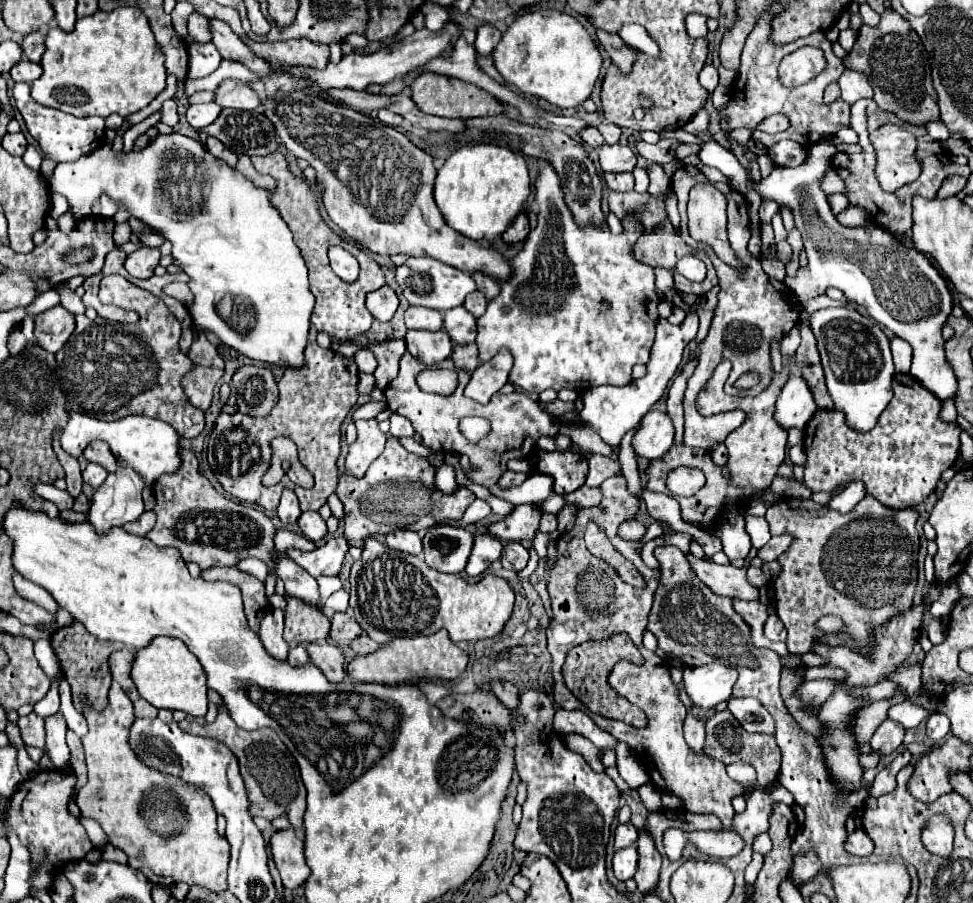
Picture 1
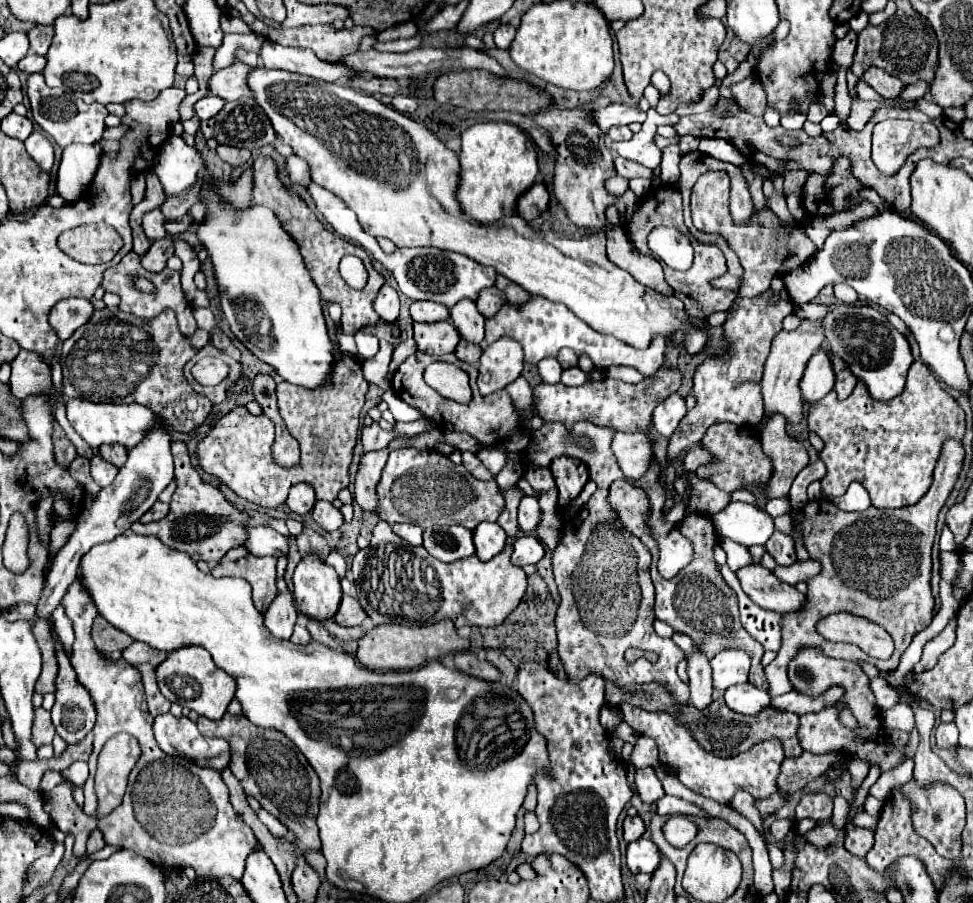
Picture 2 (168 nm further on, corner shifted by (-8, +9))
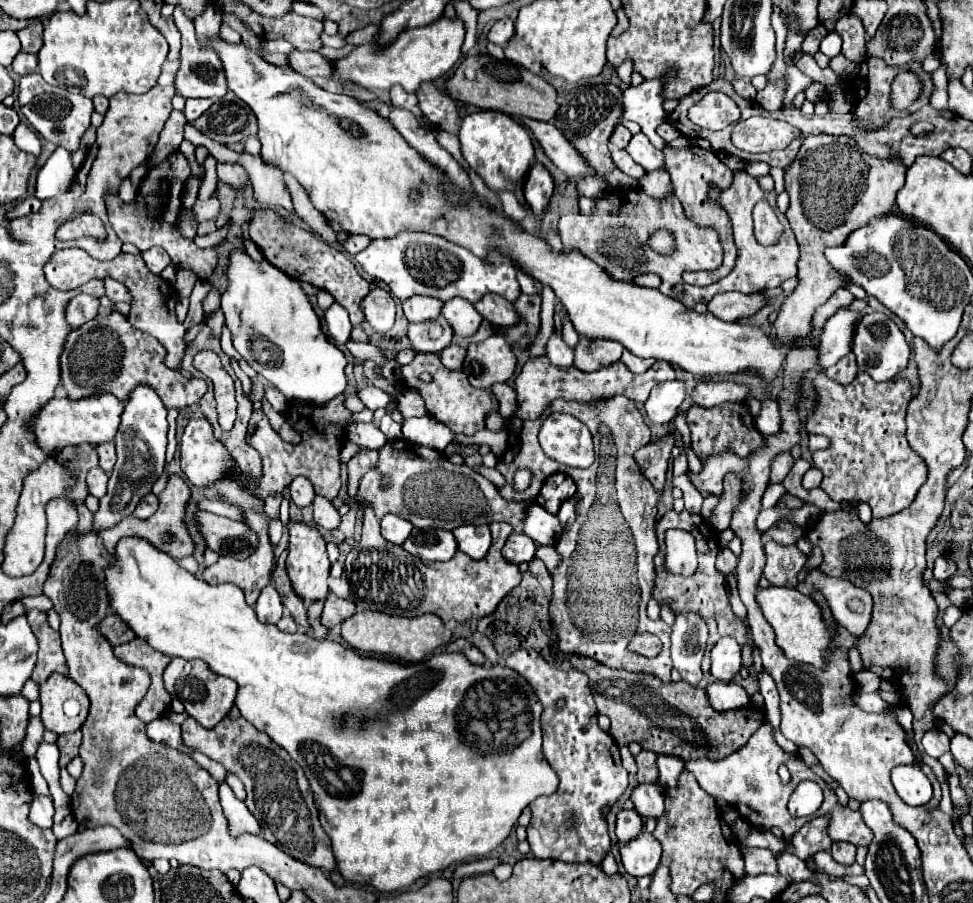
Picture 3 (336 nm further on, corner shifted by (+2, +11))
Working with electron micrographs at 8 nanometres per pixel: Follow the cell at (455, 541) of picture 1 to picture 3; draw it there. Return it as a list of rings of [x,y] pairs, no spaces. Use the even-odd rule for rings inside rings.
[[[414,527],[410,537],[402,543],[402,549],[426,561],[448,561],[458,551],[452,531],[438,527],[432,527],[428,531],[418,531]]]

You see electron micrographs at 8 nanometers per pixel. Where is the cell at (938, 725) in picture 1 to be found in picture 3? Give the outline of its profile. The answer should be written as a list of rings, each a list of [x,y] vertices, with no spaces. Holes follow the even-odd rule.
[[[936,727],[930,729],[930,731],[926,731],[926,735],[922,739],[922,745],[924,745],[926,755],[930,755],[934,759],[938,759],[946,751],[950,751],[950,739],[948,739],[948,735],[944,731],[936,729]]]

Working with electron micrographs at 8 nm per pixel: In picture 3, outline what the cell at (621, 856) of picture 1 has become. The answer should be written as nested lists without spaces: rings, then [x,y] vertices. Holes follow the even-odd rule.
[[[642,831],[636,839],[620,845],[622,865],[626,873],[632,877],[652,875],[660,865],[660,855],[662,855],[662,845],[648,831]]]

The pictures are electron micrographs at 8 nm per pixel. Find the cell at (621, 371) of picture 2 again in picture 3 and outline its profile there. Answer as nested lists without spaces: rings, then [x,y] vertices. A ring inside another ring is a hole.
[[[580,337],[574,347],[574,367],[580,371],[596,371],[598,367],[618,361],[622,357],[622,351],[622,343],[616,343],[612,339]]]

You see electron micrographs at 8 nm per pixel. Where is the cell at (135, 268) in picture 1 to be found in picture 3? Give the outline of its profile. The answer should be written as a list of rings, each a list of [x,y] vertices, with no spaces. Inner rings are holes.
[[[152,247],[148,251],[142,253],[148,269],[154,273],[154,275],[160,275],[168,265],[170,265],[170,257],[166,255],[166,251],[162,251],[160,247]]]

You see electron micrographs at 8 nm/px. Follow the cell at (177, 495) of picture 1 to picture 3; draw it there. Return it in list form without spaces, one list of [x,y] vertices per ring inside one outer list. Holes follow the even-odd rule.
[[[172,475],[166,483],[166,489],[162,491],[162,499],[160,499],[160,507],[158,511],[148,517],[148,519],[136,519],[134,515],[122,519],[120,523],[116,523],[114,527],[108,527],[108,529],[102,529],[100,531],[100,537],[104,541],[104,547],[106,551],[112,555],[114,549],[116,549],[116,543],[122,539],[122,537],[140,537],[140,539],[146,539],[148,543],[152,543],[158,551],[164,551],[166,555],[170,555],[172,559],[182,559],[182,557],[188,557],[192,555],[194,551],[194,543],[184,527],[184,509],[186,509],[186,503],[190,499],[190,487],[186,485],[186,481],[178,475]]]

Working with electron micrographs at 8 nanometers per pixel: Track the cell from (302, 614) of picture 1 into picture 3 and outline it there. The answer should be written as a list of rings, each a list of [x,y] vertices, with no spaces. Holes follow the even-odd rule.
[[[290,521],[288,533],[290,533],[290,543],[288,543],[286,571],[290,575],[290,581],[292,581],[296,595],[300,595],[304,601],[324,599],[328,595],[326,579],[328,579],[328,573],[330,573],[330,561],[328,561],[326,543],[324,543],[320,531],[312,525],[306,525],[306,523],[300,523],[300,521]]]

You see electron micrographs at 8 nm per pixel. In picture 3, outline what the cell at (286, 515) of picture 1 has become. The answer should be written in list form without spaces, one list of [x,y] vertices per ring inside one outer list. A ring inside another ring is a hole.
[[[296,477],[290,483],[290,499],[298,505],[298,507],[308,507],[314,499],[314,487],[306,477]]]

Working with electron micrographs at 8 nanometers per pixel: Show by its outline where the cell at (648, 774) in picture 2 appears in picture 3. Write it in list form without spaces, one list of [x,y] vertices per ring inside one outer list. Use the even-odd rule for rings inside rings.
[[[638,785],[632,791],[634,809],[644,817],[660,819],[664,815],[664,791],[660,785]]]

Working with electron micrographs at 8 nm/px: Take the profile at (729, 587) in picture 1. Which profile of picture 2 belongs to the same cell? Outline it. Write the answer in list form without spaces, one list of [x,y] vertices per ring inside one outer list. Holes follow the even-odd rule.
[[[758,563],[738,569],[736,577],[744,593],[762,609],[786,613],[786,611],[798,611],[806,603],[806,597],[798,593],[796,587],[778,581],[774,573],[770,573]]]

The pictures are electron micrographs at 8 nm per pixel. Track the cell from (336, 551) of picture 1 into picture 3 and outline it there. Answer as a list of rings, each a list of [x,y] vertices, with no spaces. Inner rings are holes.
[[[200,499],[198,507],[204,509],[204,511],[210,511],[210,513],[218,513],[218,515],[242,521],[240,509],[236,505],[232,505],[232,503],[228,503],[228,501],[222,501],[222,499]]]

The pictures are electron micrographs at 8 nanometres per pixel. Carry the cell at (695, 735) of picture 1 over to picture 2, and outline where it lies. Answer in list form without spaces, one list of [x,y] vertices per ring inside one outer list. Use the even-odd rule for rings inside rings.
[[[702,651],[688,657],[688,677],[690,677],[690,703],[696,709],[706,709],[712,703],[712,671],[708,659]]]

